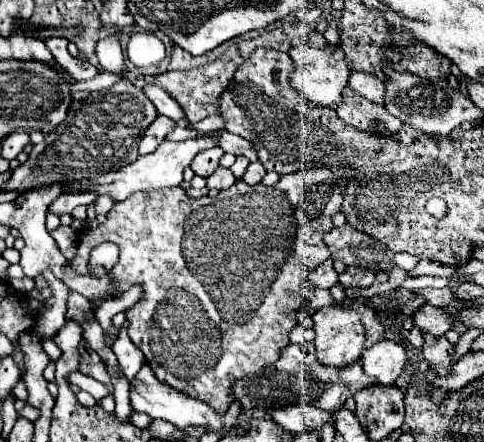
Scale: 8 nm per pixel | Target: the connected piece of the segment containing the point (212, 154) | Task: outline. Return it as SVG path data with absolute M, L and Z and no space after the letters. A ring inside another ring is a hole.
M207 149L207 151L201 151L191 161L191 169L197 175L201 175L201 177L209 177L219 167L219 157L221 155L223 155L223 149Z

